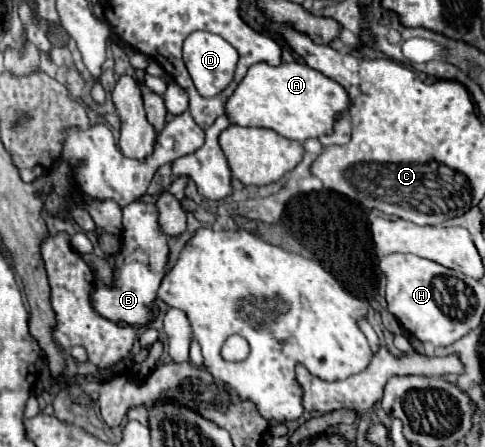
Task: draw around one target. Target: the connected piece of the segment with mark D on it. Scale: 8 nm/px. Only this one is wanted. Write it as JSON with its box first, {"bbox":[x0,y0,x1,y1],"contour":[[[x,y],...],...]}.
{"bbox":[184,31,238,97],"contour":[[[194,31],[184,41],[184,63],[188,67],[188,73],[190,73],[196,89],[198,89],[198,93],[202,97],[216,97],[234,79],[234,71],[236,71],[236,63],[238,63],[238,51],[234,47],[230,47],[230,43],[226,43],[226,39],[222,39],[220,35],[214,35],[208,31]]]}

